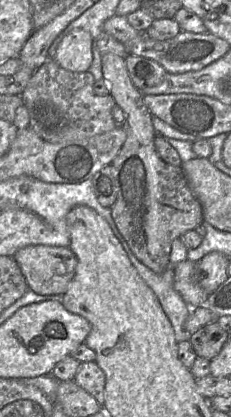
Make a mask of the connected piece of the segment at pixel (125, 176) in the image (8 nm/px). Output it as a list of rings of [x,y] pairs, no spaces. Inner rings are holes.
[[[107,53],[101,56],[101,62],[109,95],[126,116],[122,127],[127,137],[111,163],[119,182],[117,199],[110,207],[112,218],[136,258],[153,272],[161,274],[171,267],[172,242],[204,221],[202,205],[189,187],[182,167],[166,163],[157,153],[153,115],[143,101],[144,94],[129,77],[125,58]]]

